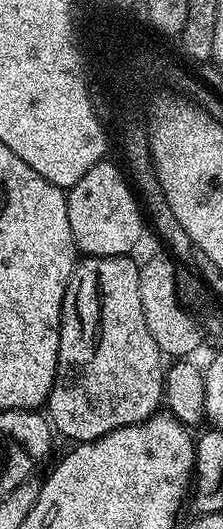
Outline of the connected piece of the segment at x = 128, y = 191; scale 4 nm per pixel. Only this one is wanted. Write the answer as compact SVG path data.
M105 159L90 167L90 171L86 171L86 175L82 175L82 179L78 179L78 183L74 183L66 193L66 215L70 215L70 231L74 235L77 250L85 257L129 256L144 233L146 217L141 202L125 170L119 164L111 165L110 161Z

